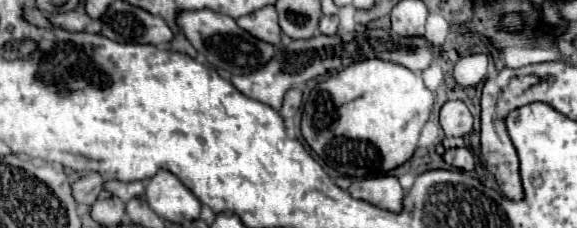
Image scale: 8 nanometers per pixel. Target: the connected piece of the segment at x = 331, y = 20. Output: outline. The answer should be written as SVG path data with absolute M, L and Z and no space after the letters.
M323 16L321 22L319 22L319 30L323 34L335 34L337 32L337 24L339 24L337 16Z

